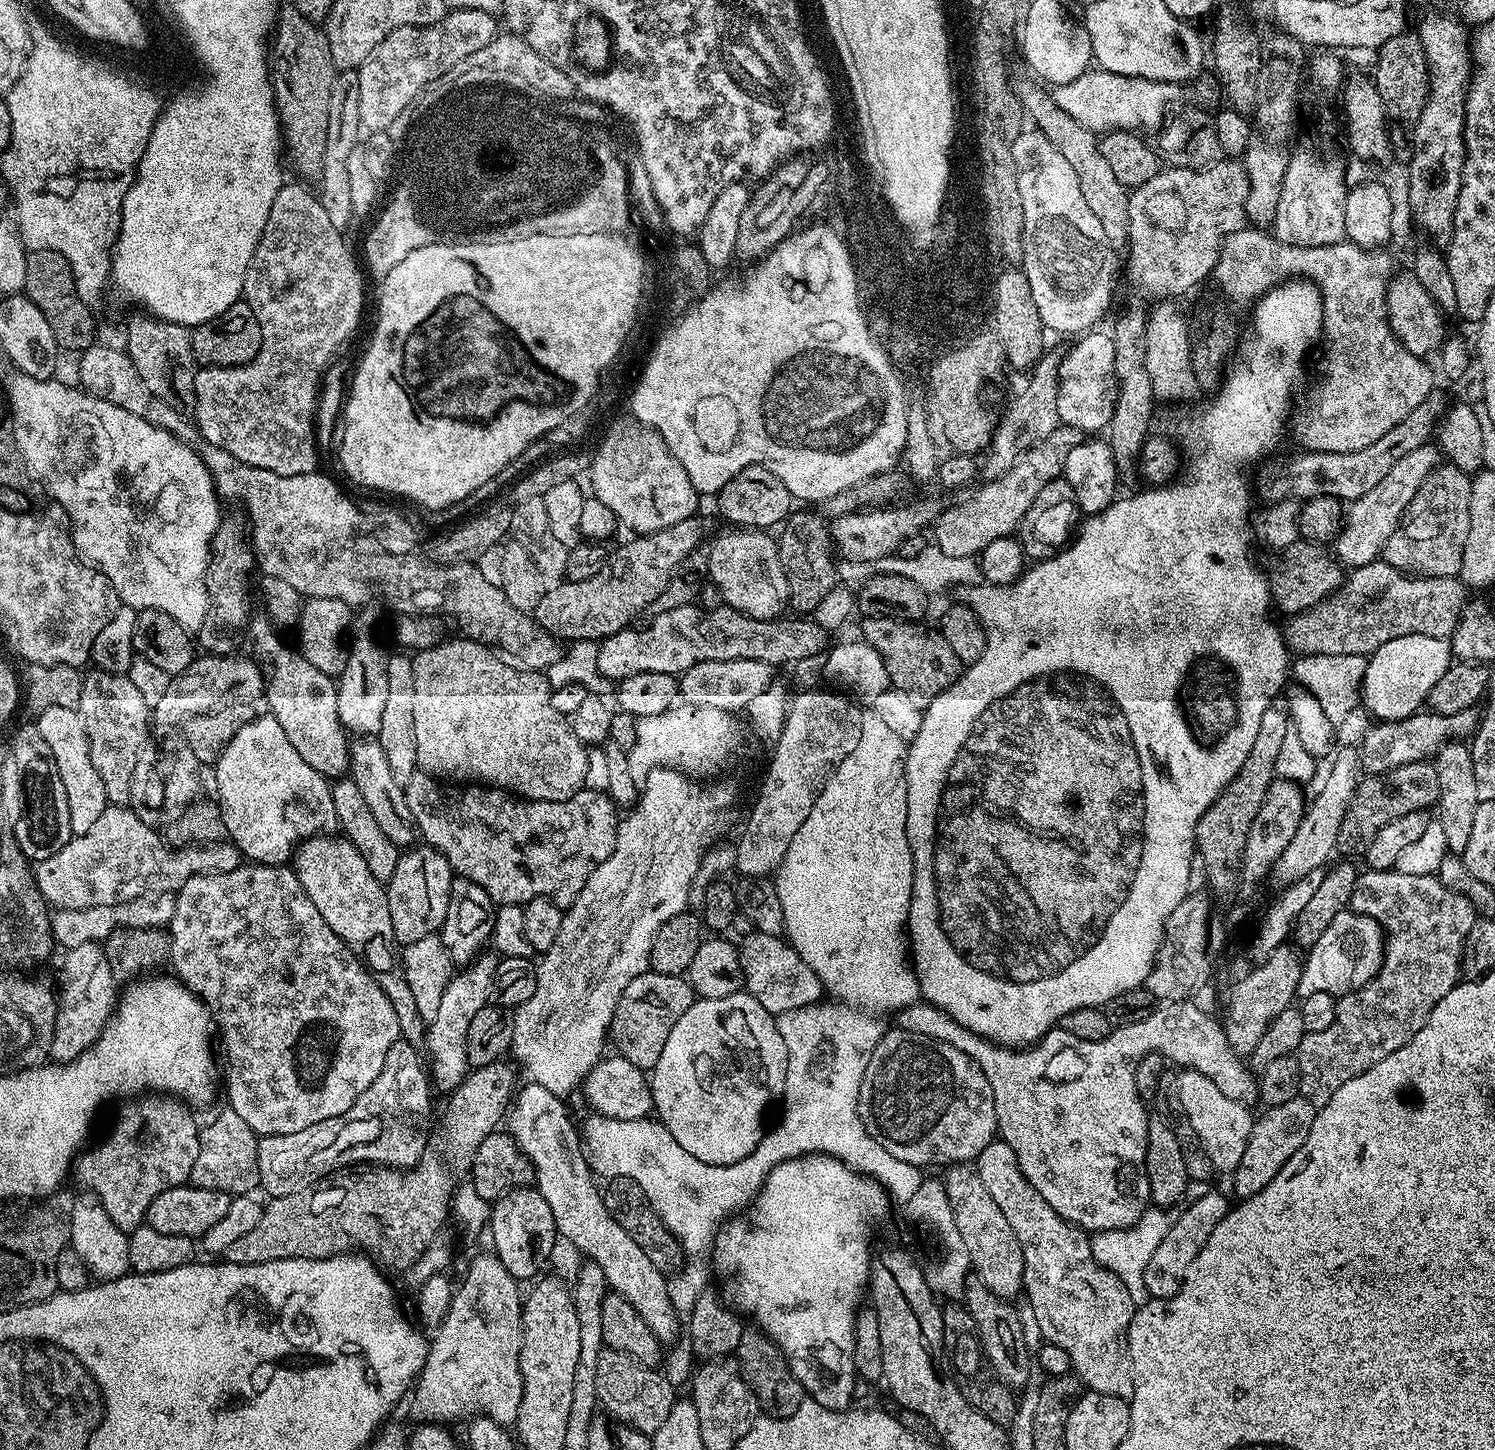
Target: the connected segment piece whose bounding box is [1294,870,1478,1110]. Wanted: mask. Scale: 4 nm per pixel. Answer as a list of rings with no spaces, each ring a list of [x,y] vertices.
[[[1395,870],[1361,871],[1356,877],[1350,908],[1358,914],[1374,918],[1384,929],[1384,961],[1378,974],[1374,974],[1366,986],[1337,999],[1336,1017],[1326,1030],[1304,1033],[1294,1054],[1300,1071],[1300,1095],[1305,1096],[1318,1110],[1330,1102],[1330,1098],[1334,1098],[1334,1094],[1350,1082],[1350,1078],[1358,1078],[1358,1074],[1370,1070],[1370,1066],[1378,1066],[1378,1062],[1394,1054],[1394,1050],[1402,1050],[1402,1046],[1406,1046],[1406,1042],[1410,1042],[1410,1038],[1426,1026],[1426,1018],[1430,1018],[1434,1006],[1450,994],[1453,986],[1461,983],[1460,959],[1464,953],[1466,934],[1470,934],[1470,926],[1474,926],[1478,919],[1468,899],[1442,886],[1439,875],[1402,874]]]

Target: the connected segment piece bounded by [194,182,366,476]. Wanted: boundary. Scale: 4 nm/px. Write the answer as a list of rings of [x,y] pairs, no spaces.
[[[285,183],[283,188],[278,190],[278,198],[274,198],[274,206],[270,206],[270,214],[266,218],[266,226],[262,230],[262,238],[254,250],[254,258],[244,275],[244,291],[242,293],[243,303],[254,310],[254,318],[258,318],[260,327],[260,349],[258,354],[248,364],[243,364],[237,368],[206,368],[197,367],[194,378],[194,398],[196,407],[194,409],[194,424],[204,435],[203,439],[209,444],[218,446],[234,458],[246,462],[250,466],[258,466],[262,470],[272,470],[279,476],[293,476],[294,474],[306,474],[317,471],[316,464],[316,436],[312,433],[312,423],[316,420],[316,395],[320,392],[320,375],[324,372],[324,367],[332,360],[332,355],[347,342],[352,336],[352,331],[360,324],[360,315],[364,312],[364,282],[365,273],[361,265],[356,265],[356,260],[352,257],[352,252],[348,249],[348,244],[344,241],[345,233],[336,228],[330,222],[330,217],[326,210],[322,210],[319,199],[312,196],[303,188],[303,183]]]

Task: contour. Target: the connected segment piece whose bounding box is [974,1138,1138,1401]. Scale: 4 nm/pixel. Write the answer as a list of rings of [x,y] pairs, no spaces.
[[[995,1139],[978,1154],[974,1161],[978,1178],[982,1178],[986,1190],[994,1197],[994,1202],[1002,1209],[1002,1215],[1014,1230],[1018,1242],[1022,1246],[1024,1259],[1023,1295],[1028,1295],[1027,1307],[1034,1310],[1034,1318],[1038,1322],[1041,1337],[1049,1344],[1061,1344],[1070,1354],[1072,1372],[1080,1377],[1085,1389],[1114,1394],[1114,1398],[1131,1401],[1134,1394],[1134,1374],[1132,1363],[1128,1357],[1128,1327],[1138,1307],[1137,1301],[1130,1298],[1123,1282],[1108,1268],[1100,1265],[1092,1257],[1089,1244],[1089,1233],[1082,1228],[1063,1220],[1030,1186],[1030,1182],[1020,1173],[1018,1162],[1014,1158],[1014,1150],[1002,1139]]]

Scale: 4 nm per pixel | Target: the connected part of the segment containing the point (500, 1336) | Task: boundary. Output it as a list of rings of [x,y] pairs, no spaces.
[[[491,1251],[484,1252],[472,1260],[468,1277],[461,1288],[452,1293],[452,1304],[443,1324],[435,1329],[428,1346],[428,1360],[414,1385],[412,1412],[420,1422],[448,1422],[473,1416],[485,1416],[505,1426],[515,1425],[518,1406],[522,1406],[522,1370],[520,1369],[520,1347],[522,1346],[522,1288],[502,1266],[502,1262]]]

